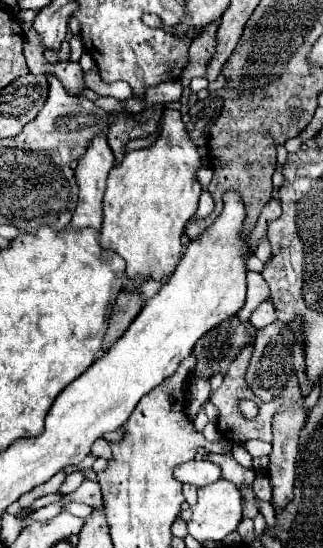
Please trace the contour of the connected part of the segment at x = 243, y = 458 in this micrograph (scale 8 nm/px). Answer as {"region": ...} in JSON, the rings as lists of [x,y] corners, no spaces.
{"region":[[[234,445],[232,457],[242,465],[242,467],[252,467],[252,457],[248,455],[248,451],[242,445]]]}

